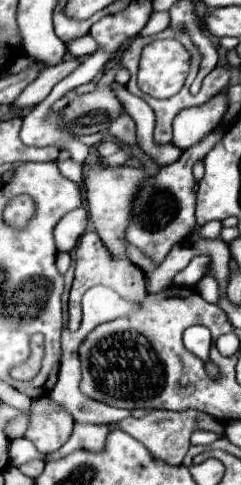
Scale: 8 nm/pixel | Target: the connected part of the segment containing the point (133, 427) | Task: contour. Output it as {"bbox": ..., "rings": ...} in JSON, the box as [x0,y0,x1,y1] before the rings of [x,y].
{"bbox":[118,410,224,466],"rings":[[[152,410],[150,414],[146,414],[144,418],[124,418],[122,422],[118,422],[118,428],[128,432],[132,438],[136,438],[138,442],[142,442],[150,454],[166,464],[178,466],[182,464],[182,458],[188,450],[188,442],[190,442],[190,434],[196,428],[210,428],[214,432],[224,432],[224,424],[220,420],[216,420],[214,416],[206,414],[206,412],[198,412],[198,410],[184,410],[184,412],[170,412],[170,410]]]}

